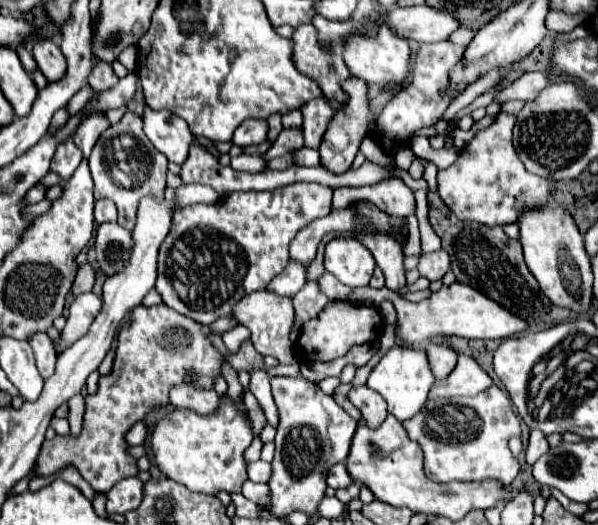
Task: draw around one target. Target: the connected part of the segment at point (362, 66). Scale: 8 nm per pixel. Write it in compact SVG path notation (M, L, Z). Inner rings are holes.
M381 26L379 34L375 38L367 38L367 36L355 36L349 38L347 46L343 48L343 58L345 64L349 66L351 74L363 82L371 84L379 84L381 88L389 88L391 84L403 84L405 78L411 72L411 48L409 42L403 38L397 38L389 28Z

